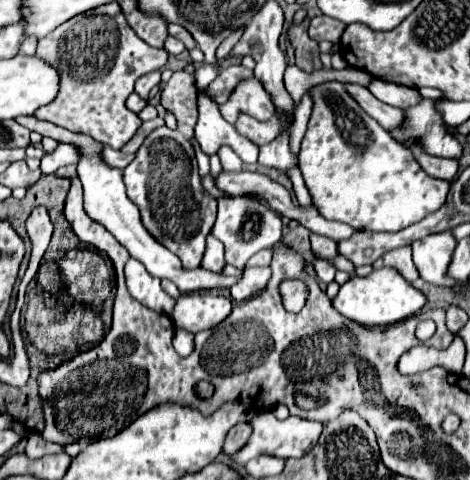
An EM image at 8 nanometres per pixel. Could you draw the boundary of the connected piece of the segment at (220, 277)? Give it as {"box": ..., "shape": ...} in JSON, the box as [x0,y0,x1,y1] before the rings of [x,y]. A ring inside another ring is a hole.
{"box":[16,116,242,294],"shape":[[[20,116],[20,118],[16,118],[16,122],[20,122],[22,126],[26,126],[28,130],[40,132],[42,136],[50,136],[50,138],[62,140],[62,142],[74,142],[74,144],[80,146],[82,160],[78,164],[78,178],[80,178],[80,182],[84,186],[84,210],[86,210],[86,214],[90,218],[94,218],[96,222],[100,222],[102,226],[106,226],[106,230],[112,232],[114,238],[128,248],[130,256],[136,258],[136,260],[140,260],[152,276],[172,280],[180,288],[182,294],[198,292],[198,290],[212,290],[212,288],[230,288],[236,282],[240,282],[242,276],[224,276],[224,274],[206,270],[202,266],[198,266],[194,270],[188,270],[188,268],[182,266],[182,262],[180,262],[180,258],[176,258],[176,254],[172,254],[166,246],[162,246],[160,242],[156,242],[148,234],[148,230],[144,230],[144,226],[140,222],[138,208],[126,196],[126,190],[124,190],[124,184],[122,184],[122,172],[116,170],[116,168],[106,166],[100,160],[100,144],[94,138],[88,138],[84,134],[74,134],[70,130],[64,130],[64,128],[60,128],[56,124],[38,120],[34,116]]]}

